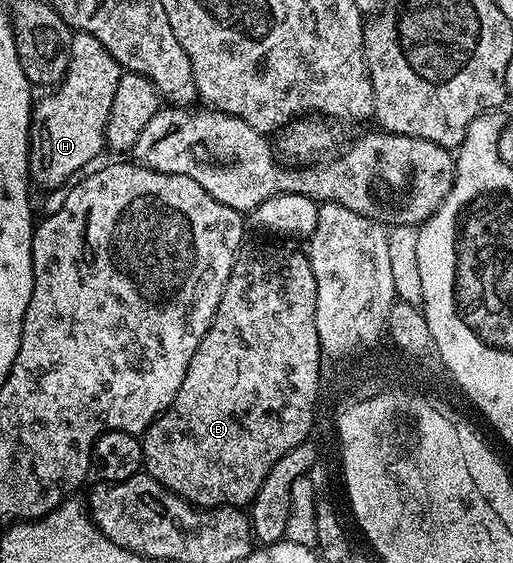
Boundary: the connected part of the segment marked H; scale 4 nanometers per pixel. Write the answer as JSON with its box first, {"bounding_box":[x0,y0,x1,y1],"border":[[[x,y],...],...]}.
{"bounding_box":[30,33,122,188],"border":[[[73,33],[66,77],[30,113],[30,178],[37,187],[58,188],[65,180],[73,181],[104,152],[108,114],[122,73],[112,54],[92,34]]]}

